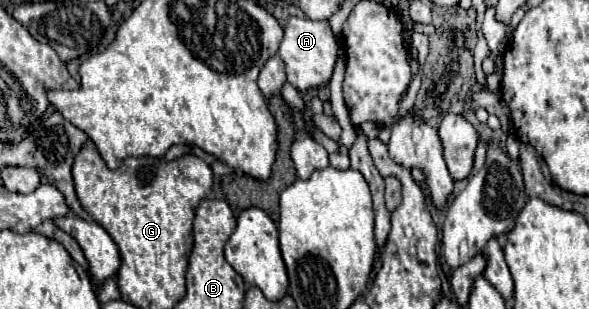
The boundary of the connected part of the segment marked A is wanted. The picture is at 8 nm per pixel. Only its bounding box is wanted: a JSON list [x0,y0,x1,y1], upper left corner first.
[278,17,338,89]

